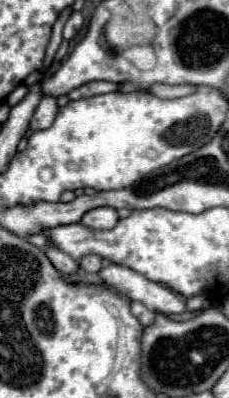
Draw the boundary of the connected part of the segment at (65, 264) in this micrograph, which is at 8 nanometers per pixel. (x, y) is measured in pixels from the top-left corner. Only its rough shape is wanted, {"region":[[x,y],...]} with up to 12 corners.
{"region":[[53,245],[45,247],[45,255],[57,271],[73,275],[79,263]]}

